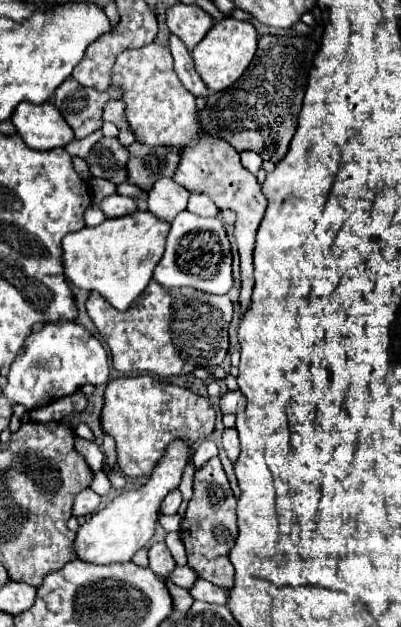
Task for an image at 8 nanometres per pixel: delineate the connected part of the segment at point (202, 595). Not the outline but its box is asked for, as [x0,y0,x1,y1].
[189,579,227,605]

